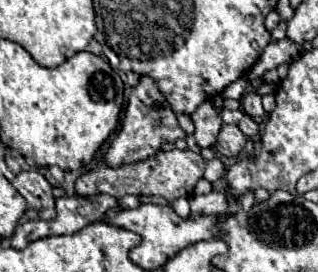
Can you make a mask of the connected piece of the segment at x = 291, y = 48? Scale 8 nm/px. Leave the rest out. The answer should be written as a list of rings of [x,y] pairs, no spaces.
[[[283,38],[283,40],[273,40],[267,44],[267,48],[263,50],[263,54],[259,56],[259,60],[253,64],[253,68],[247,72],[249,80],[261,78],[267,70],[283,64],[283,62],[291,62],[301,54],[301,46],[297,46],[293,40]]]

